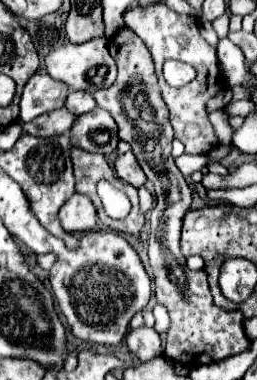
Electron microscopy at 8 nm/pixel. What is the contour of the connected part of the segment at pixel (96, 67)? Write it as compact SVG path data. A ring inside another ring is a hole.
M98 37L80 45L64 45L56 51L52 51L46 57L46 69L48 75L56 81L64 81L70 85L70 89L82 89L82 91L98 91L98 89L106 89L114 83L116 79L116 61L112 59L110 51L108 51L108 39L106 37Z

